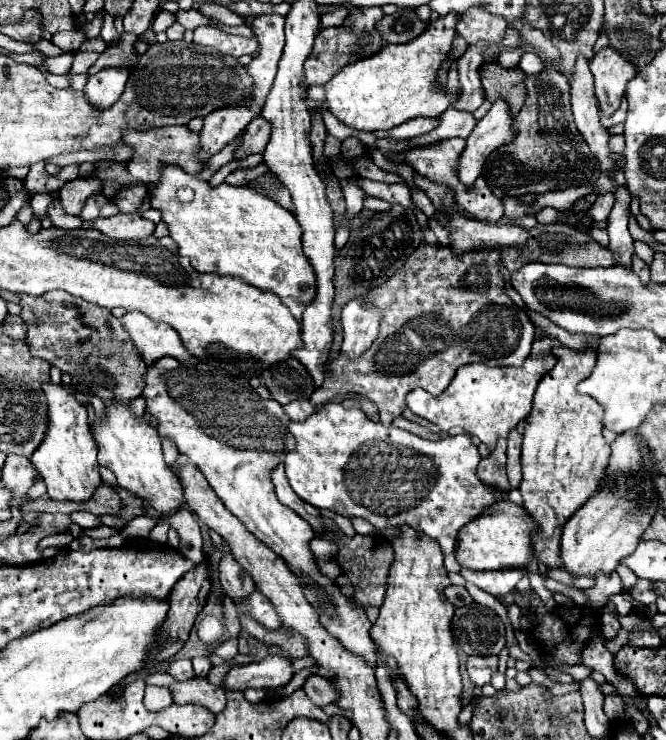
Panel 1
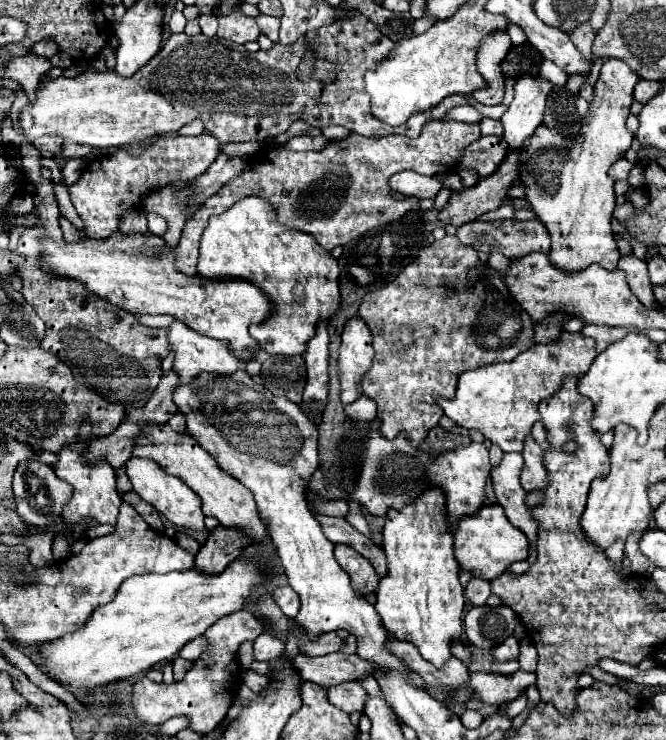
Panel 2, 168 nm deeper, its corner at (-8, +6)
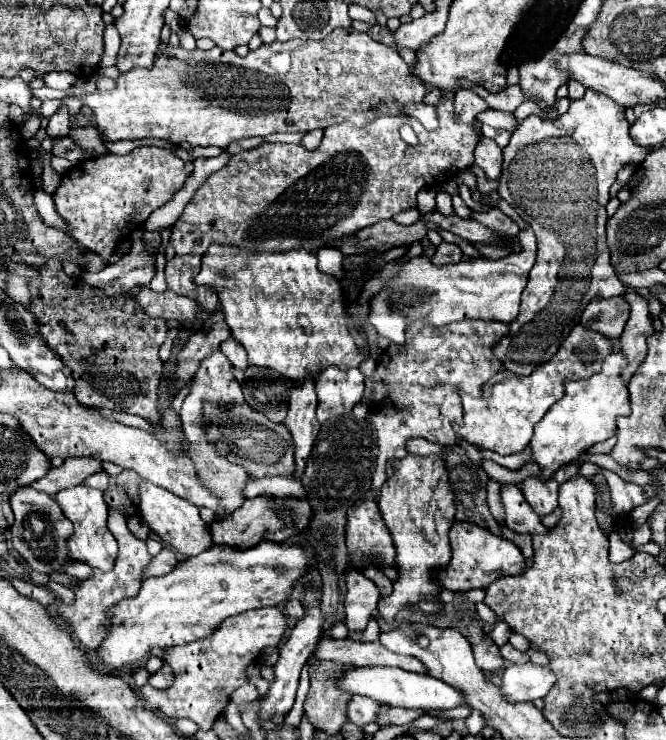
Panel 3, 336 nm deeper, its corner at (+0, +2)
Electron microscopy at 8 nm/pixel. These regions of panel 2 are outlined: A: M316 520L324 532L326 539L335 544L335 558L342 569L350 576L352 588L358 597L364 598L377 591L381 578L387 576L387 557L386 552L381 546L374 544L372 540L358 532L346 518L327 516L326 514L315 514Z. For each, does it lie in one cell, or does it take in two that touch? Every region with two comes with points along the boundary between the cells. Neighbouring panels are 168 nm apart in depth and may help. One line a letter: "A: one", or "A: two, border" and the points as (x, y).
A: two, border (335, 544), (347, 544), (359, 552), (380, 578)

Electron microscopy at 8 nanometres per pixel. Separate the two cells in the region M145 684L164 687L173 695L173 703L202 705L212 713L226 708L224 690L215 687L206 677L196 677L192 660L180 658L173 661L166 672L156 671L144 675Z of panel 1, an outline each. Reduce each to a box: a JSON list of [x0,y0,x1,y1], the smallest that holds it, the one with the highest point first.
[[166,658,195,681],[144,671,226,713]]

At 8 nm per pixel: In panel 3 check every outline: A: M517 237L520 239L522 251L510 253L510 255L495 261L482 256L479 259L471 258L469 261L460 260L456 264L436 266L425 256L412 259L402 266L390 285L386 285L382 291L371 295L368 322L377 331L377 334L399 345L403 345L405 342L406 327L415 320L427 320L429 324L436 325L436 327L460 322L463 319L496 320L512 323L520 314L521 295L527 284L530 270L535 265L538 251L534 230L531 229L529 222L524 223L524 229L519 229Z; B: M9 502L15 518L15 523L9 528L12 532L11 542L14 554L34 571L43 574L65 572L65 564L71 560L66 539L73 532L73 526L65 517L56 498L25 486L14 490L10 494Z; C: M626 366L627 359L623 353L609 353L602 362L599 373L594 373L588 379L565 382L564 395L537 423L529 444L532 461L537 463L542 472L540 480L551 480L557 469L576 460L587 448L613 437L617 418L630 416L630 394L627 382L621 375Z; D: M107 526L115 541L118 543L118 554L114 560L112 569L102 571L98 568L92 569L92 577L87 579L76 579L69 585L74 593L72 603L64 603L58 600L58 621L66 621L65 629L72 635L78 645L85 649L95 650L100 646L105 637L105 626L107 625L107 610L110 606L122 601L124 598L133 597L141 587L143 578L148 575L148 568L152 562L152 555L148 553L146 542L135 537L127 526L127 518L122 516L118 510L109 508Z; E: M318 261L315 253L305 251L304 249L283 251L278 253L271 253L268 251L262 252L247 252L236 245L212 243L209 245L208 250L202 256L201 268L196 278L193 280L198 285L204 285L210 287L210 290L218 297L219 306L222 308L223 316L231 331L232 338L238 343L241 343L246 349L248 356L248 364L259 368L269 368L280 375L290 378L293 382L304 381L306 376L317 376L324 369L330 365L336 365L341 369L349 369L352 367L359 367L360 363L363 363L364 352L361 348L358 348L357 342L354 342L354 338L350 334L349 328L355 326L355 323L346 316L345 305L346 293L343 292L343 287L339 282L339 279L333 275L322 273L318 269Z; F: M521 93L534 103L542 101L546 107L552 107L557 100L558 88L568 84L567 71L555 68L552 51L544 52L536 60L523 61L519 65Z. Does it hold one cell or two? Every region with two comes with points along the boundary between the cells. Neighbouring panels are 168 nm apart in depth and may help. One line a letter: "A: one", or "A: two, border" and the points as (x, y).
A: one
B: one
C: one
D: one
E: one
F: one

